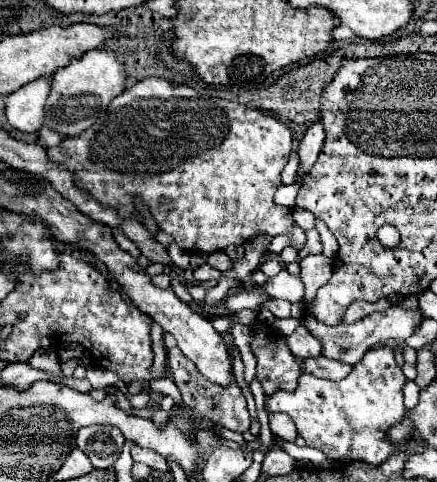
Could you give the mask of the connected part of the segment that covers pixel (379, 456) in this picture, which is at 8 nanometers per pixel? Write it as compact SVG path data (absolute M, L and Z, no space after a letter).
M388 346L372 348L354 366L354 372L340 382L300 374L294 392L276 392L266 398L268 412L286 412L306 440L306 446L324 452L332 460L352 458L378 466L402 444L390 444L386 430L402 420L406 408L402 402L402 386L406 376L394 360L394 350Z

